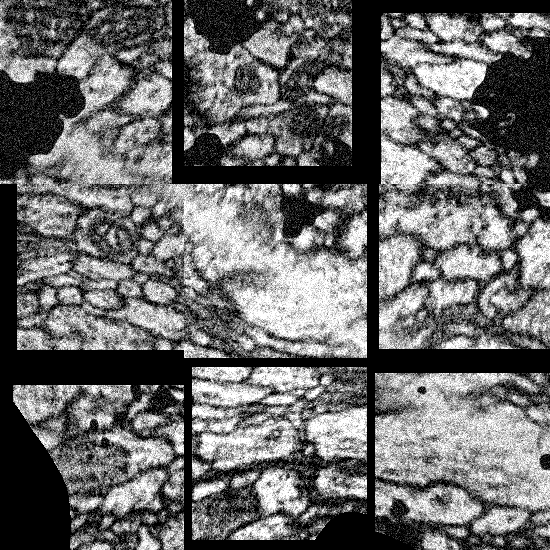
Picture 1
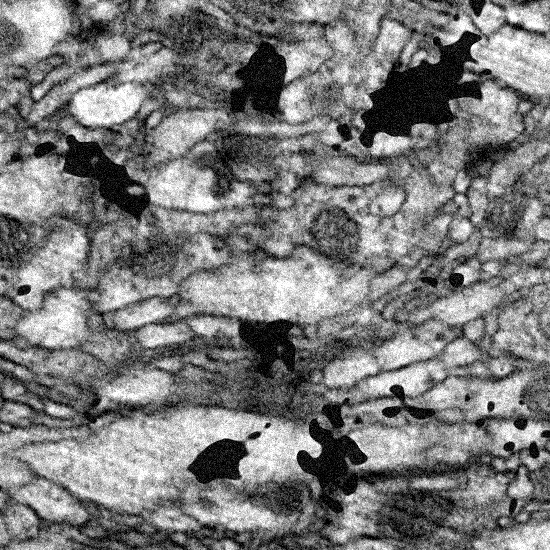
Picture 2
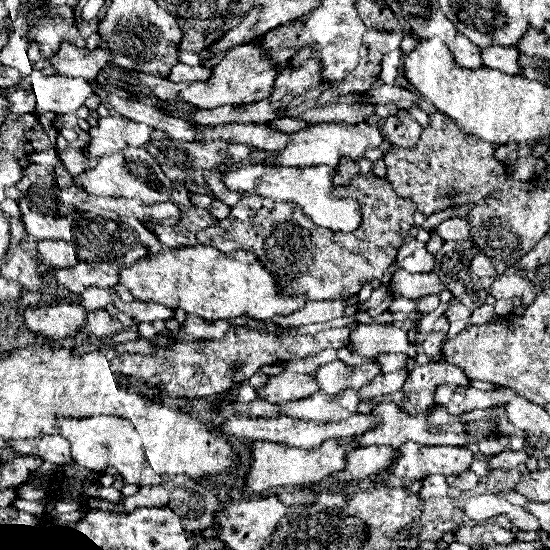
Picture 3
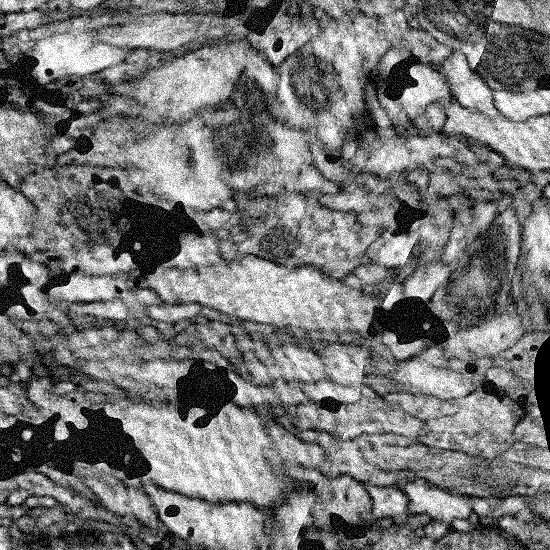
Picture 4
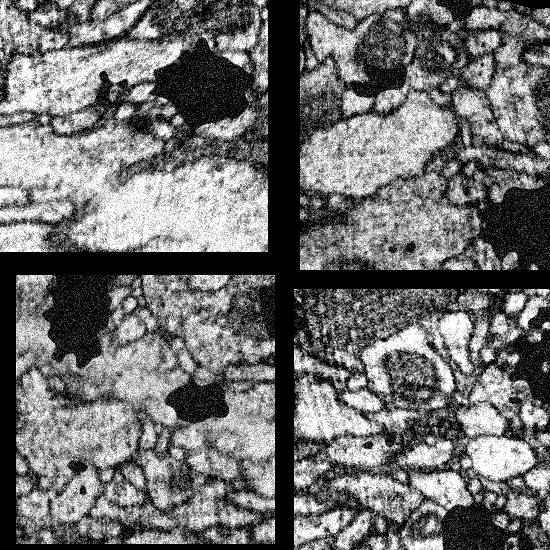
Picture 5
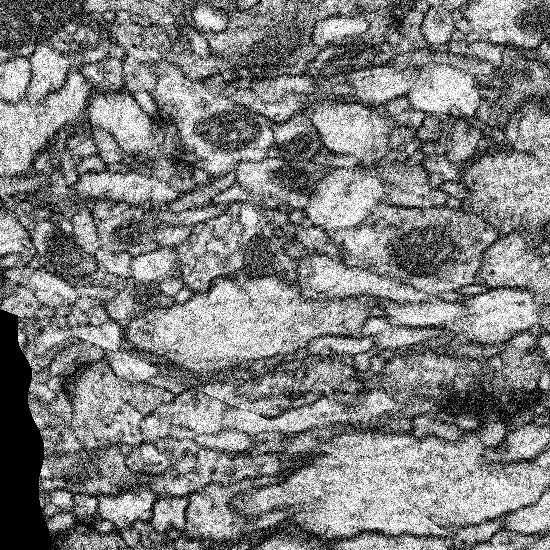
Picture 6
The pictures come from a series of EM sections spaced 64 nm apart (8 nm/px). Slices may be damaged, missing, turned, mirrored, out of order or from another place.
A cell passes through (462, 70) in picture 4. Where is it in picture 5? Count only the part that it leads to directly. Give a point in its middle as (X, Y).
(359, 157)

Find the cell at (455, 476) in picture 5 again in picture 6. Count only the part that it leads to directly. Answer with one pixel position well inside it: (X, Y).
(346, 129)

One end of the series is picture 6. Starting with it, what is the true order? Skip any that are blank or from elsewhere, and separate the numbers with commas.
6, 4, 1, 2, 3, 5

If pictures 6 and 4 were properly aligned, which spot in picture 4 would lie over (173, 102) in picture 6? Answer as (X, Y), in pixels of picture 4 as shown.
(365, 55)

